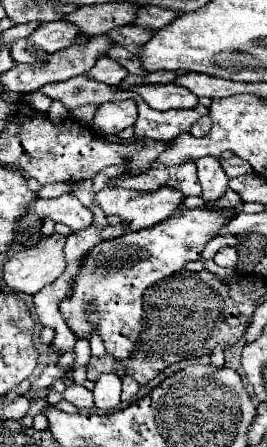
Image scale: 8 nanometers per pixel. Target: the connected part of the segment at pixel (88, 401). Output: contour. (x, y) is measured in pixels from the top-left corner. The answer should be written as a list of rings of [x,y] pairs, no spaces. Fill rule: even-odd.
[[[76,383],[70,385],[70,387],[66,387],[64,399],[70,401],[72,405],[76,405],[78,409],[90,409],[90,407],[94,407],[94,397],[92,397],[92,393],[90,393],[86,387],[76,385]]]

